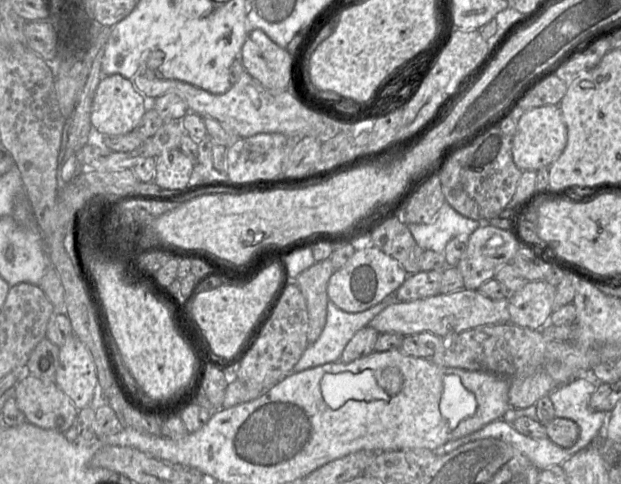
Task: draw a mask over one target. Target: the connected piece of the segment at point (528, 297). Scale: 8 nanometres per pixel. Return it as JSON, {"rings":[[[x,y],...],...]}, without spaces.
{"rings":[[[545,280],[528,281],[522,289],[510,294],[510,322],[535,330],[543,328],[553,312],[556,287]]]}

